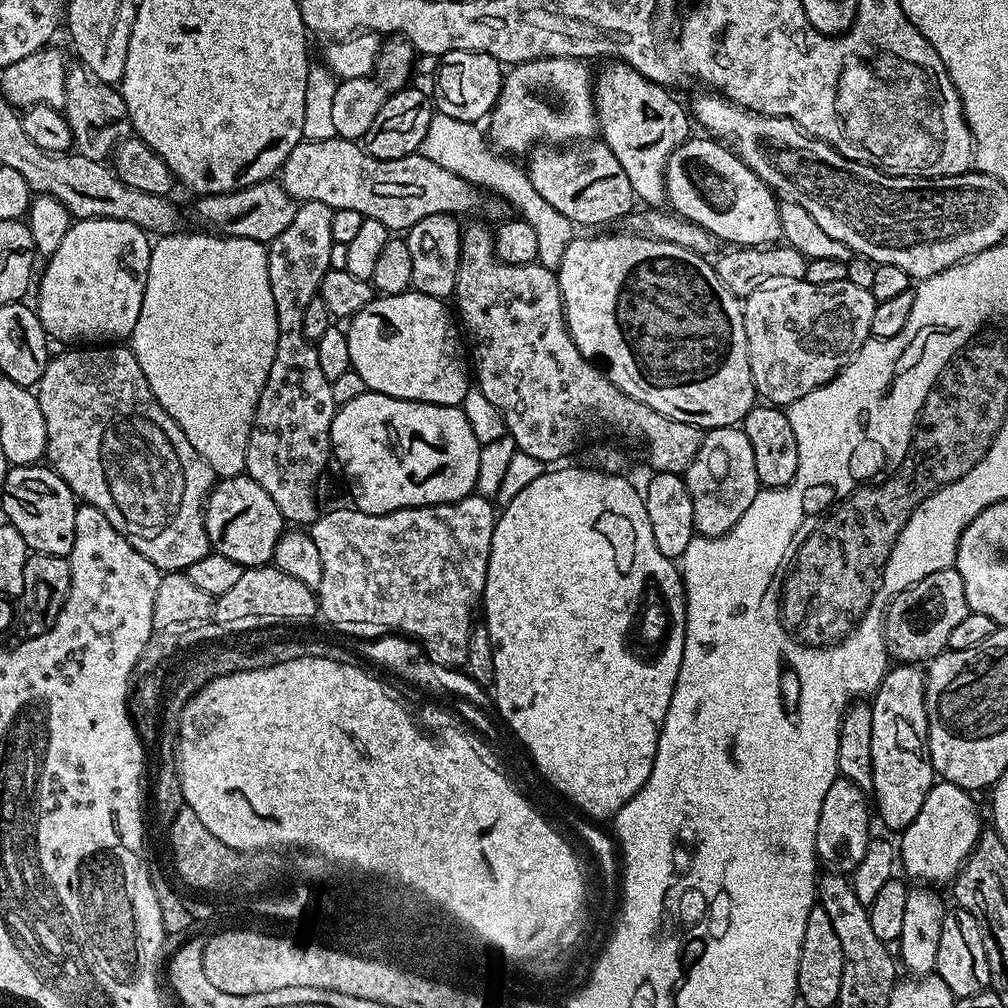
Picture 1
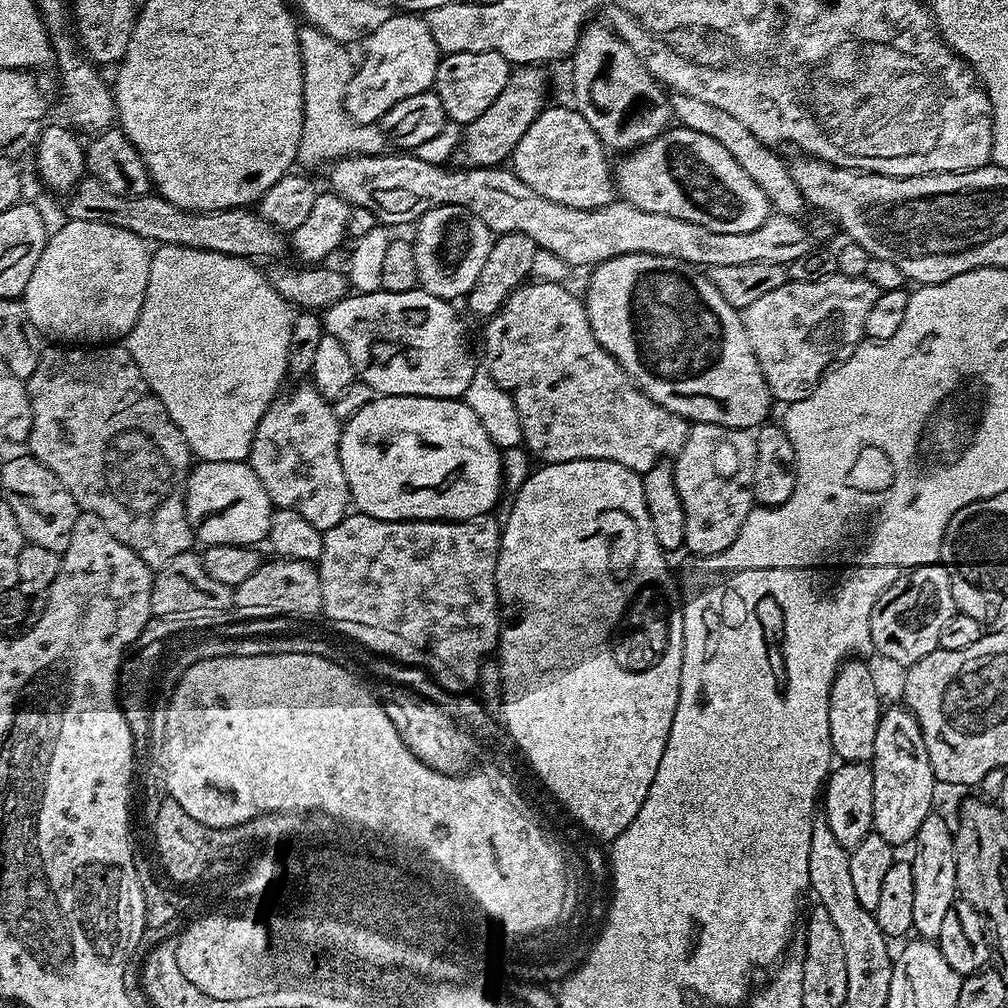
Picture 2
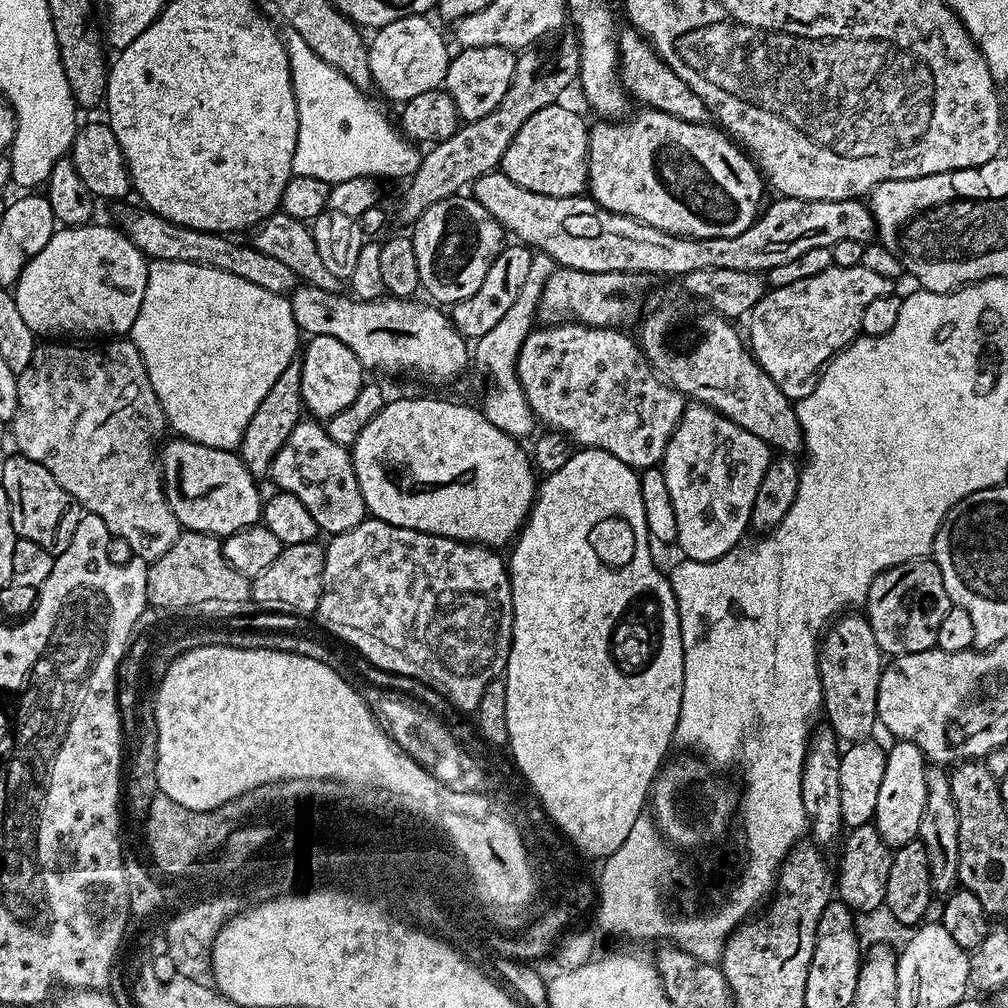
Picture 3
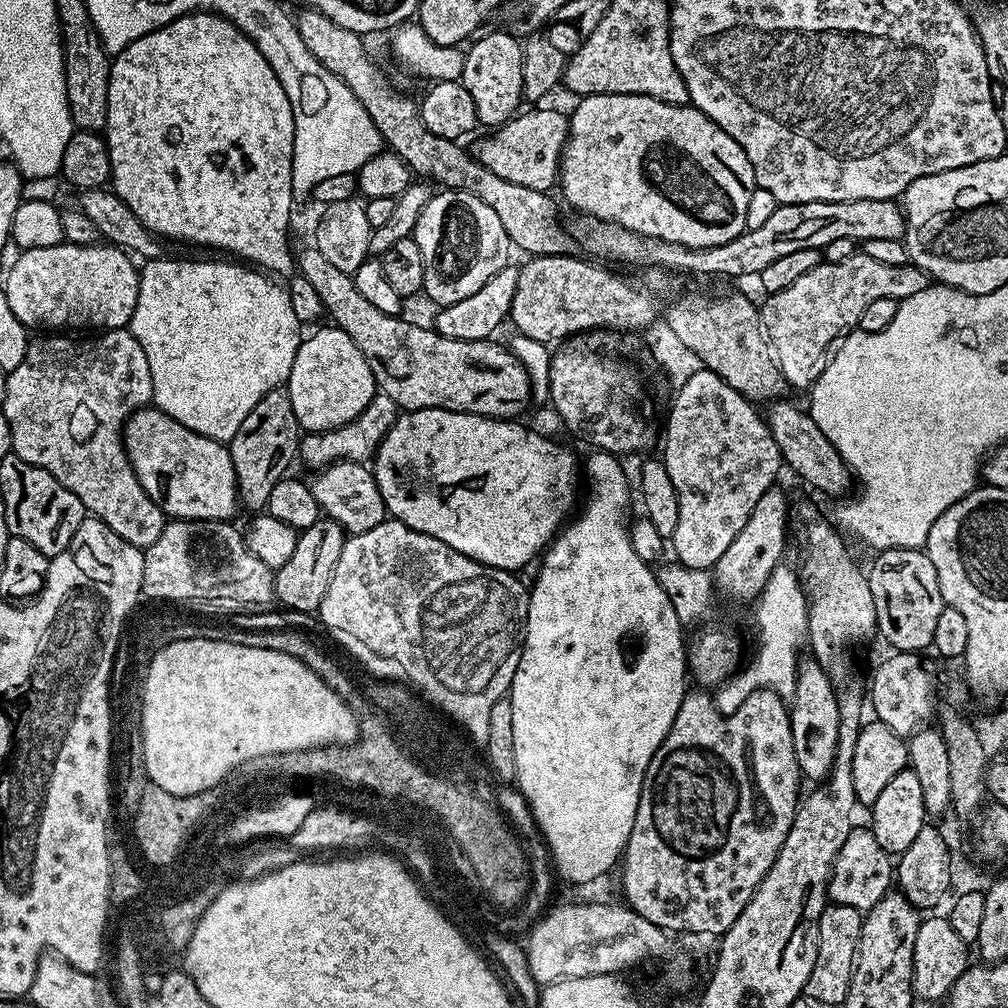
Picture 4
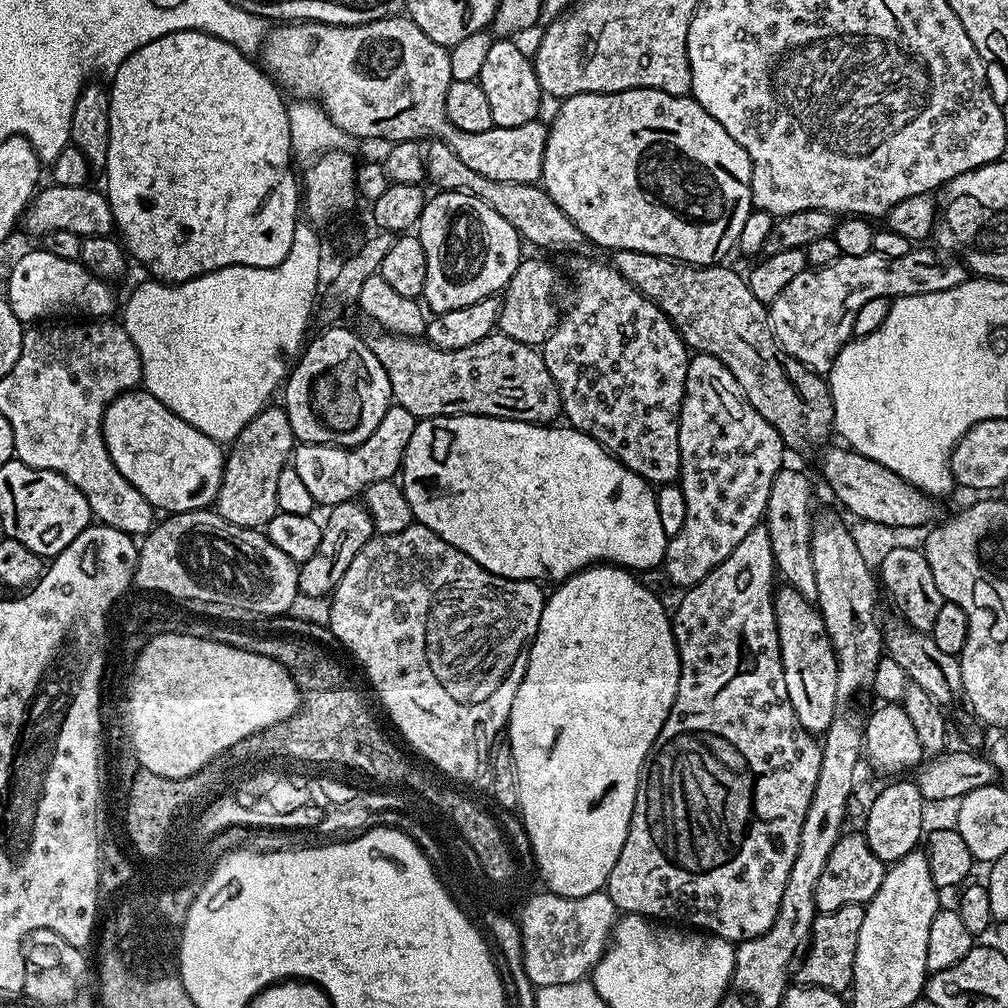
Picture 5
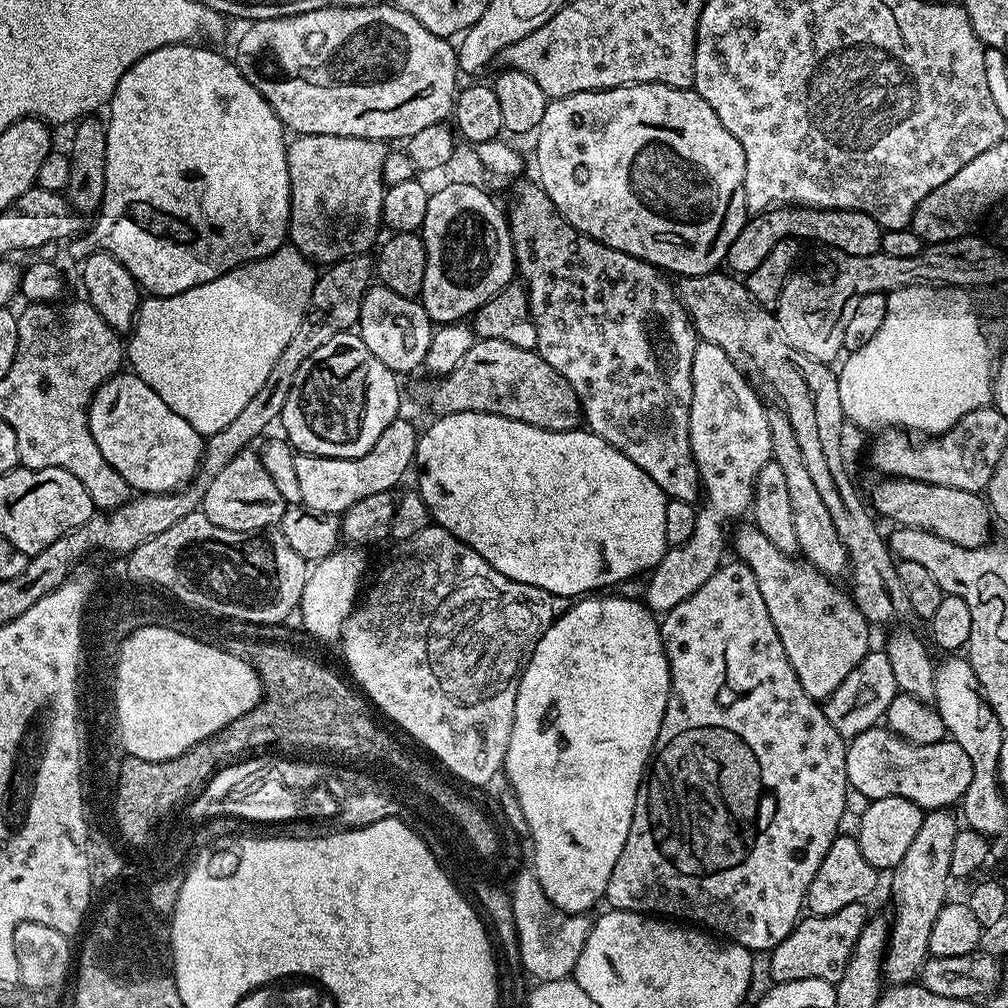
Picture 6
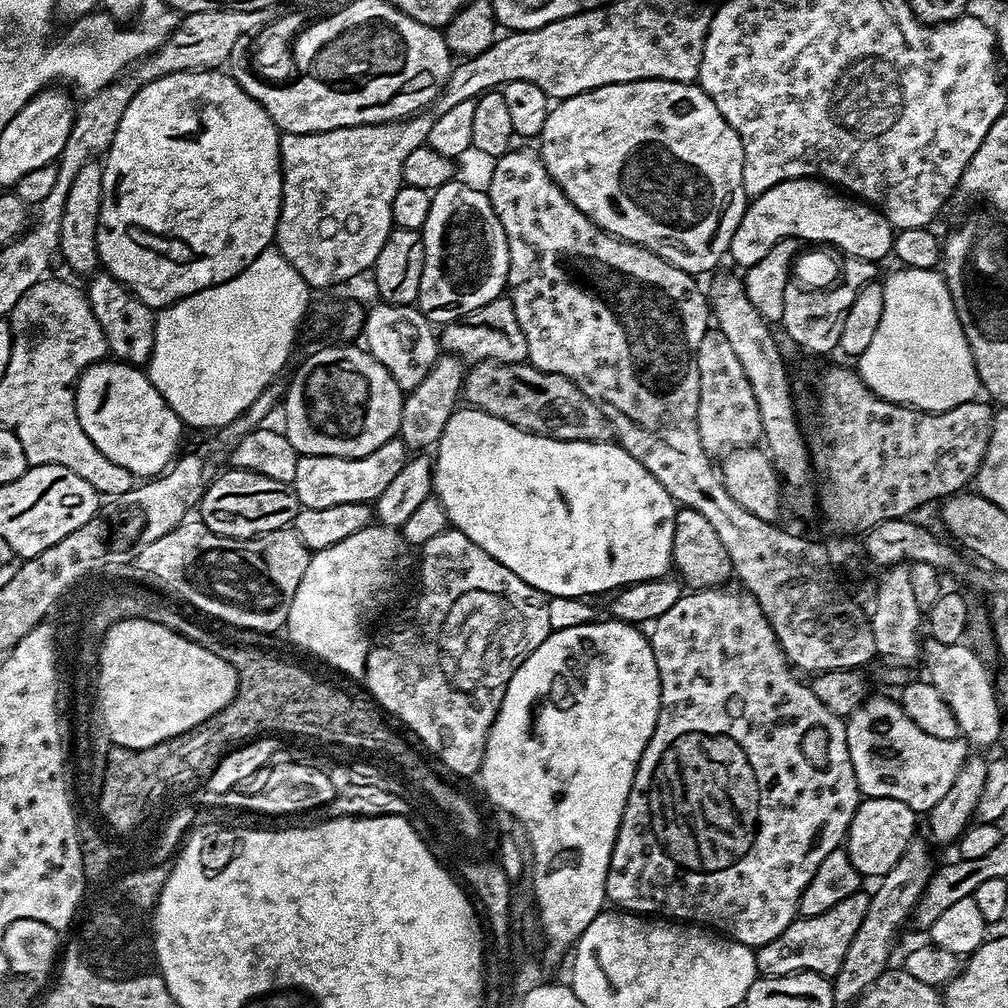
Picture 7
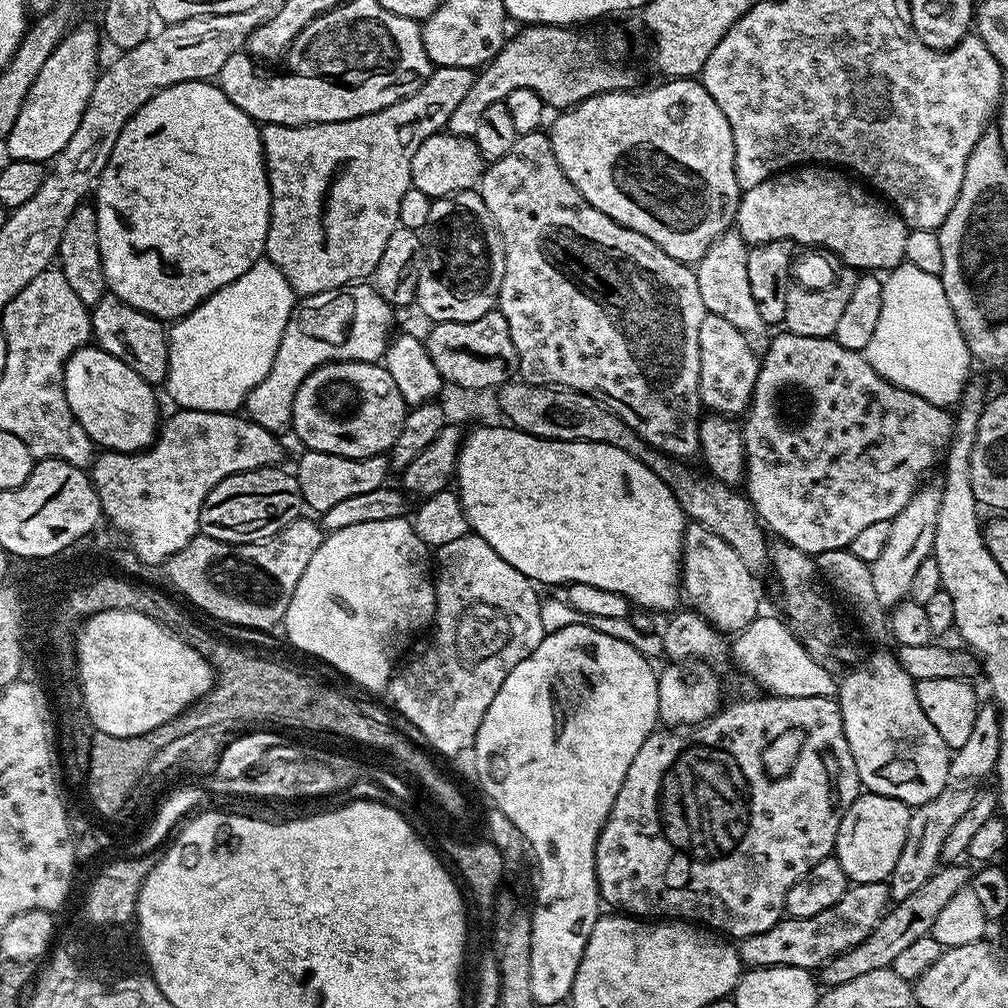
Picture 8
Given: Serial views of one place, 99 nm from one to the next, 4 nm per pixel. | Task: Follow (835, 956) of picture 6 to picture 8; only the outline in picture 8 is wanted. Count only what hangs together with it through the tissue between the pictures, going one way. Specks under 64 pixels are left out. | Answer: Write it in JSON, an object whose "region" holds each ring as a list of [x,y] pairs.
{"region":[[[885,881],[852,884],[846,890],[846,894],[842,894],[842,898],[834,902],[834,906],[822,910],[822,914],[814,914],[814,918],[781,918],[770,930],[762,930],[762,934],[750,934],[744,940],[739,941],[738,951],[741,965],[745,969],[773,968],[777,964],[778,966],[818,970],[826,962],[830,962],[830,958],[861,944],[872,933],[874,926],[878,926],[878,922],[889,907],[889,885]]]}

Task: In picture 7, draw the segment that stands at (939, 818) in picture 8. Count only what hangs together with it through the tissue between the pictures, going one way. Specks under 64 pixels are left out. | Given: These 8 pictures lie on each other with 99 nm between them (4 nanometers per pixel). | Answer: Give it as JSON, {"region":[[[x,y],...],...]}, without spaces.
{"region":[[[913,838],[898,862],[879,879],[876,890],[871,893],[869,909],[862,918],[858,933],[846,950],[846,958],[842,960],[839,974],[832,978],[832,999],[835,1005],[847,1007],[851,1005],[874,981],[889,967],[892,946],[898,928],[909,921],[915,905],[928,885],[934,870],[931,856],[926,852],[927,841]]]}

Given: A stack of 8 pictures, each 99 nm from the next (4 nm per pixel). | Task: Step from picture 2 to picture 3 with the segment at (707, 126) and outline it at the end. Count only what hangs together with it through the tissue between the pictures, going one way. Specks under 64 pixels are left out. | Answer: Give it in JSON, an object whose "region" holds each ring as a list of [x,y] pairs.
{"region":[[[635,30],[621,31],[618,36],[618,51],[620,53],[620,82],[624,85],[624,91],[633,101],[641,100],[644,108],[653,108],[659,112],[670,114],[674,118],[682,118],[682,122],[694,122],[703,124],[709,119],[710,113],[702,98],[670,70],[670,66],[664,64],[651,43],[645,40]]]}

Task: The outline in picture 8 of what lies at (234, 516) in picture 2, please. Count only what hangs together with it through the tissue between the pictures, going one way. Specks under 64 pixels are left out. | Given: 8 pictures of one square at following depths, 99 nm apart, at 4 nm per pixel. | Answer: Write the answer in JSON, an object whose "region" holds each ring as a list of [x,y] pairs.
{"region":[[[98,346],[74,350],[64,367],[64,389],[74,418],[93,445],[110,452],[141,452],[156,439],[162,420],[156,409],[157,389],[138,378],[126,362],[118,362],[114,354],[106,354]]]}

